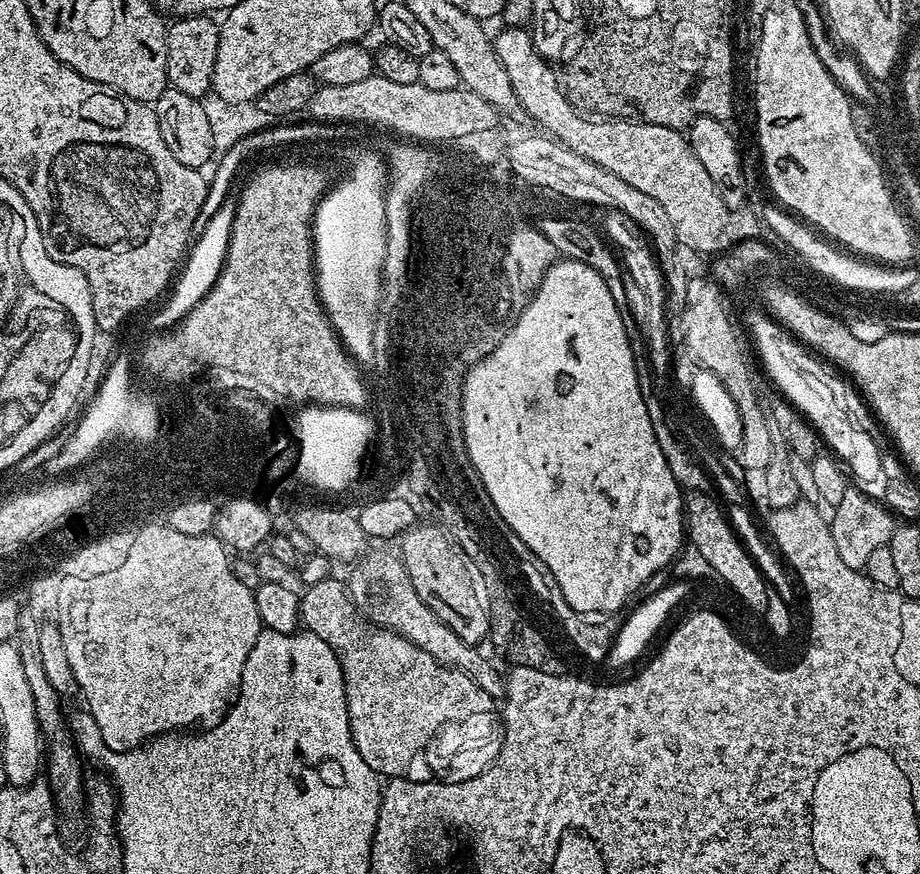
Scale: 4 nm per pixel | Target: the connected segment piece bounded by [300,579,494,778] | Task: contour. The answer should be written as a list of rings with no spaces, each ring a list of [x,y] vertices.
[[[343,579],[314,581],[300,596],[300,616],[303,627],[312,635],[322,638],[322,642],[326,642],[326,646],[330,646],[330,650],[334,650],[339,658],[346,686],[348,721],[356,749],[358,754],[362,754],[362,762],[366,762],[366,766],[381,777],[403,777],[407,773],[404,771],[416,759],[421,759],[427,745],[447,723],[462,720],[470,714],[493,711],[494,697],[486,694],[486,690],[482,690],[482,686],[478,686],[478,682],[471,680],[465,672],[443,664],[437,656],[399,636],[397,632],[368,623],[356,609]]]

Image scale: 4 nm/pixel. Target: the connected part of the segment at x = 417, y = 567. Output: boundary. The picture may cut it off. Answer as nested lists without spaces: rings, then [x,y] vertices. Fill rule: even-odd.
[[[409,528],[403,533],[398,551],[404,558],[404,565],[414,582],[414,590],[458,638],[467,644],[479,645],[480,640],[487,641],[490,633],[491,614],[490,603],[486,596],[486,583],[481,578],[469,560],[460,557],[459,549],[445,540],[440,532],[433,528],[422,528],[415,531]],[[404,540],[404,541],[403,541]]]

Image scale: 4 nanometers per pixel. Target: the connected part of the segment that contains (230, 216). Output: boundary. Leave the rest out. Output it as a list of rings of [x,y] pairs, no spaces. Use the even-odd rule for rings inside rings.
[[[225,202],[214,212],[210,218],[204,232],[193,241],[189,247],[185,260],[183,261],[179,276],[161,305],[164,314],[153,313],[151,315],[153,329],[167,330],[175,327],[198,301],[216,284],[220,277],[221,270],[224,268],[225,258],[228,256],[229,240],[232,237],[233,220],[236,217],[236,205],[232,202]]]

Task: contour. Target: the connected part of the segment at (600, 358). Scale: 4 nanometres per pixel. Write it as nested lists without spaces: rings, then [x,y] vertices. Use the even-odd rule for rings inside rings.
[[[564,258],[554,263],[548,269],[548,272],[544,275],[544,280],[540,284],[540,288],[536,291],[536,295],[529,301],[527,308],[516,317],[502,343],[485,360],[478,360],[471,370],[468,371],[467,376],[464,377],[464,396],[460,400],[460,417],[464,419],[464,436],[466,448],[469,452],[469,460],[474,466],[474,470],[480,475],[484,483],[485,492],[493,499],[494,506],[498,506],[498,513],[502,514],[502,518],[506,518],[506,526],[510,526],[510,530],[514,534],[518,534],[518,538],[522,538],[522,542],[526,542],[526,546],[530,546],[530,550],[535,556],[542,558],[542,562],[549,568],[549,572],[557,580],[558,587],[562,590],[562,598],[566,598],[566,602],[578,614],[588,614],[584,612],[612,612],[608,614],[616,614],[616,611],[627,602],[628,596],[634,595],[655,572],[662,571],[664,567],[667,569],[681,555],[682,549],[686,544],[686,521],[684,518],[684,499],[686,496],[679,482],[675,480],[674,475],[670,472],[670,466],[667,465],[666,458],[663,457],[662,449],[658,444],[658,439],[655,437],[654,426],[651,425],[650,414],[647,413],[646,402],[643,401],[642,391],[639,389],[639,378],[635,372],[634,354],[631,353],[631,342],[627,338],[626,326],[622,317],[620,317],[619,308],[615,304],[614,298],[611,297],[610,290],[607,288],[601,273],[595,272],[590,265],[582,261]]]

